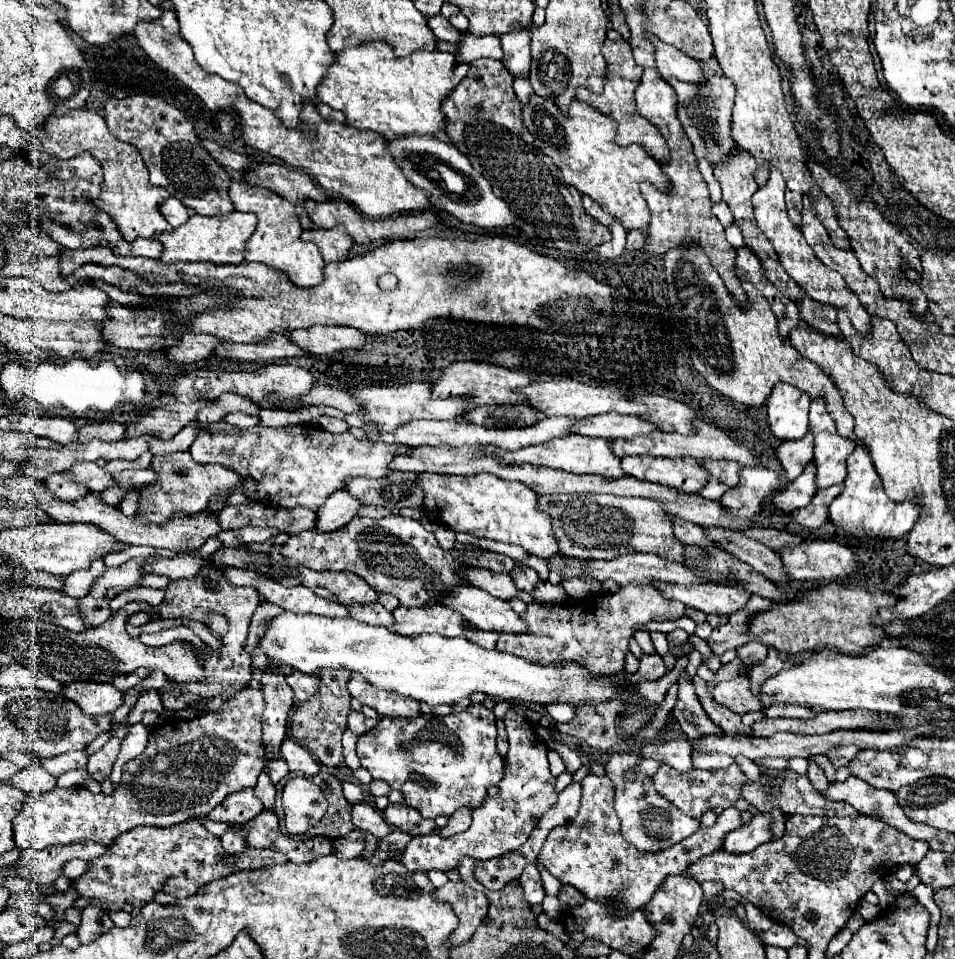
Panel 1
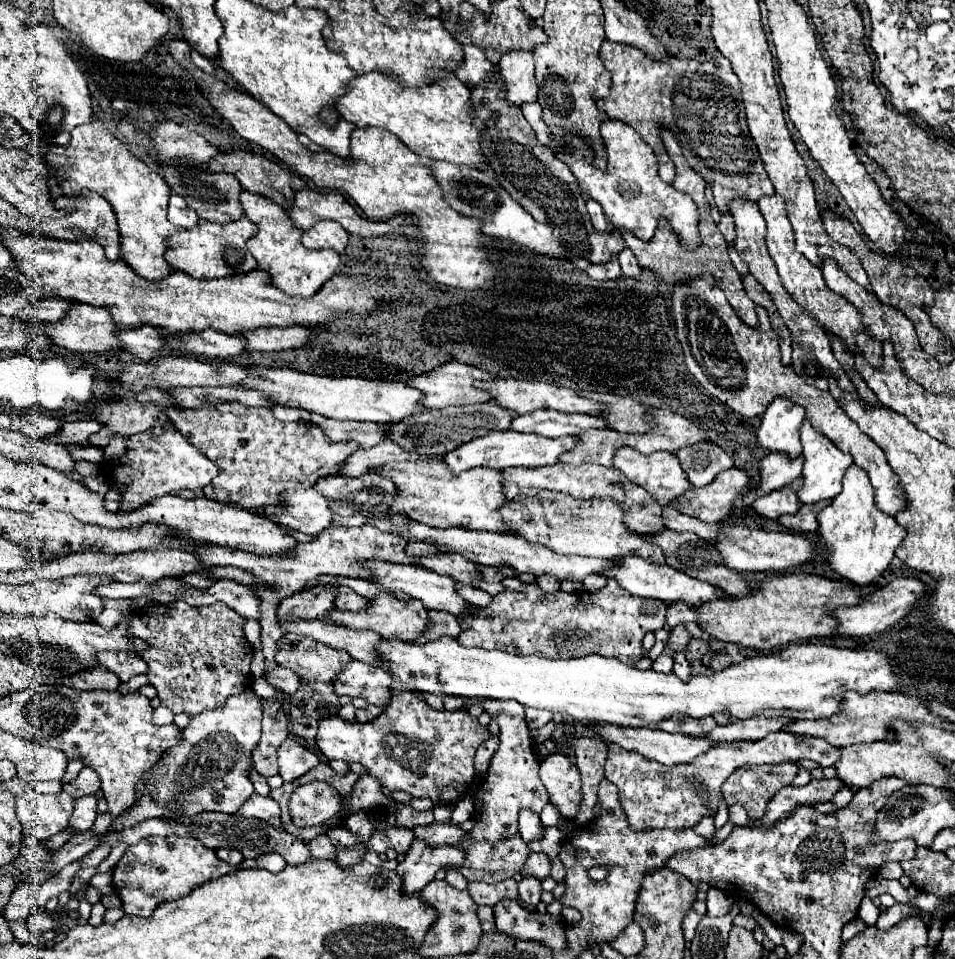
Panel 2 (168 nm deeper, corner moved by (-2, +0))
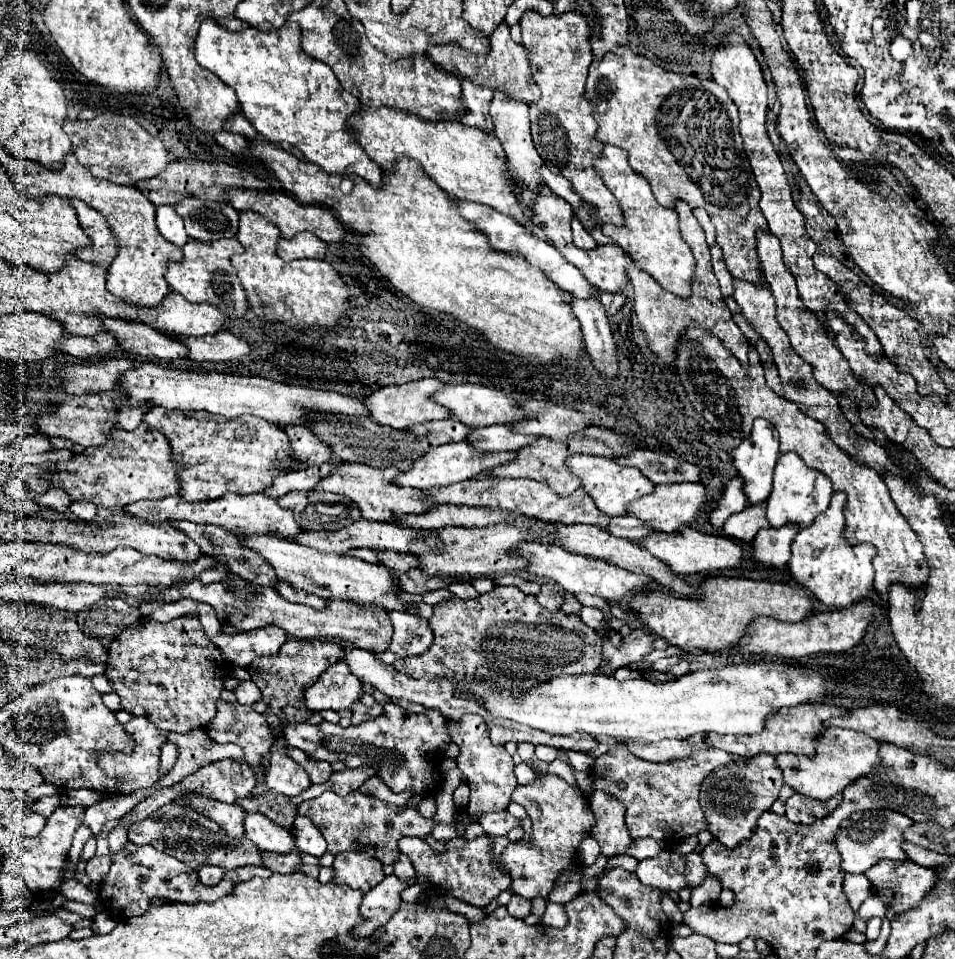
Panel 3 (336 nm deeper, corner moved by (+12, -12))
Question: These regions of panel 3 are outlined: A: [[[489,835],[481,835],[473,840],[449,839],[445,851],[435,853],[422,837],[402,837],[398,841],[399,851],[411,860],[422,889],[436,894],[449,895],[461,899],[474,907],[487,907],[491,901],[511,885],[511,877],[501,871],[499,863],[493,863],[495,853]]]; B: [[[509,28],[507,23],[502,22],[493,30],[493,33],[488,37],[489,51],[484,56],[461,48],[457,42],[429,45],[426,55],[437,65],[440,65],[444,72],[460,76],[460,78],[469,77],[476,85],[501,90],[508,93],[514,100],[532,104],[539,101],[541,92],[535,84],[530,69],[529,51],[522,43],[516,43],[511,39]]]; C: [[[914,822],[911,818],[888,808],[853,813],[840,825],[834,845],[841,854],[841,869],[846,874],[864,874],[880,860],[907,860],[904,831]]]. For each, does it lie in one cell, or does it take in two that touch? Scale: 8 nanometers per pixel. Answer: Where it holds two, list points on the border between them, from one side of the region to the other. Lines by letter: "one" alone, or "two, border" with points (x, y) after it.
A: one
B: one
C: one

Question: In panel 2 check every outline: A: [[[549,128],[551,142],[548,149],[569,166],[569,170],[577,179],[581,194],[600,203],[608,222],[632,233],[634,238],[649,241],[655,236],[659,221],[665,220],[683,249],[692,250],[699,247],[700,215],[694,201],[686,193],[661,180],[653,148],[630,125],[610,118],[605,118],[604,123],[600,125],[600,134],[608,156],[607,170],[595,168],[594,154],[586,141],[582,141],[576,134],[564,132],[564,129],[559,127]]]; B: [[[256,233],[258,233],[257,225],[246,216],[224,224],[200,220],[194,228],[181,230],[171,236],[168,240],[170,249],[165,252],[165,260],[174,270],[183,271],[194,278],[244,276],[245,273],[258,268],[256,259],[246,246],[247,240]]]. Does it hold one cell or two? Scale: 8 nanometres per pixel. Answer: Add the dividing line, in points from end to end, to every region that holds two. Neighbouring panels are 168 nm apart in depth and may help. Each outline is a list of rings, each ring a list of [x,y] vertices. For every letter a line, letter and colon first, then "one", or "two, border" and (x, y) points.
A: one
B: one

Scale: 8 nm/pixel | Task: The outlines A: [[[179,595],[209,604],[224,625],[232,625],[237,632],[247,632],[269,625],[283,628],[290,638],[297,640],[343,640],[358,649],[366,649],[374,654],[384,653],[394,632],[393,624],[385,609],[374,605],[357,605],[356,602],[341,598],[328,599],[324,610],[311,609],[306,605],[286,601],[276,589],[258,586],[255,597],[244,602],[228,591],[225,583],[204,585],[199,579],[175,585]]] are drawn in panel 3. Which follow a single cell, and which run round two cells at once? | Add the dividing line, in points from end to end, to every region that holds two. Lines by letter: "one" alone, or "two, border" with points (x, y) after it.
A: one

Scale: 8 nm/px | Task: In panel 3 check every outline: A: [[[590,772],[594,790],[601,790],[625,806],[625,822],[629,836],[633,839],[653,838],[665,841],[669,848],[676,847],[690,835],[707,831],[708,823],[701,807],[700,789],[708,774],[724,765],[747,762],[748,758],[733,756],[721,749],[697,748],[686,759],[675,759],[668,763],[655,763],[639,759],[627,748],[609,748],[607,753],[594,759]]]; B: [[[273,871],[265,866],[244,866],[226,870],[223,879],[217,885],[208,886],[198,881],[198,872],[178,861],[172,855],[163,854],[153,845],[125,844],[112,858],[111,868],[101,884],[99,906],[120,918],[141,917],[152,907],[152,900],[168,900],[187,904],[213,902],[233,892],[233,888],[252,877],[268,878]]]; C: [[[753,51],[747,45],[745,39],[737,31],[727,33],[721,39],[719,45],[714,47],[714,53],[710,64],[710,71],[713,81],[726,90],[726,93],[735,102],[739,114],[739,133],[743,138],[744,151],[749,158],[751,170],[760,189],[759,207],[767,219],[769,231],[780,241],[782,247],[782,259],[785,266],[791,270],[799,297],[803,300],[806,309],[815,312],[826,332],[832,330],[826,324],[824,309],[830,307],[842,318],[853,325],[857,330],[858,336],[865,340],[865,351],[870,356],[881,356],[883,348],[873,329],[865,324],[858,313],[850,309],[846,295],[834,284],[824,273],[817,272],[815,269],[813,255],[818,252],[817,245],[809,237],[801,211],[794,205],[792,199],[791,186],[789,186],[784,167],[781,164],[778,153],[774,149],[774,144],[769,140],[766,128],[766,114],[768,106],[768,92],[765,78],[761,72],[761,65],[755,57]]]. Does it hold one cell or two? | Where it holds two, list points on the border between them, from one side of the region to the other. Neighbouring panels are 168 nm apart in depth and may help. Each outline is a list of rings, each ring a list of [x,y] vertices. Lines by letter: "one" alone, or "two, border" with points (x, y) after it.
A: one
B: one
C: one

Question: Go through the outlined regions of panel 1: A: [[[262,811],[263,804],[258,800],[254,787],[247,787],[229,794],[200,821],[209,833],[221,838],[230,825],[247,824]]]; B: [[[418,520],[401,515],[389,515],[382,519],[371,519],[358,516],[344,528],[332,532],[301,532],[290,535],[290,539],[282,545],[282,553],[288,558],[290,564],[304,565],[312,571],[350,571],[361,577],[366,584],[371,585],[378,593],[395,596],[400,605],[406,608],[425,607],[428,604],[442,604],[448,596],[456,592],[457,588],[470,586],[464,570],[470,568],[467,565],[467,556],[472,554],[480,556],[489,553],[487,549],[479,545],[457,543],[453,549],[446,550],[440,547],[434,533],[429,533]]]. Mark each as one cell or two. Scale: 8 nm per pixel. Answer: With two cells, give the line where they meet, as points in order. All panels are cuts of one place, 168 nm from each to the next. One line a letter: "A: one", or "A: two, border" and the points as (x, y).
A: two, border (206, 817), (215, 821), (223, 820), (230, 824)
B: one

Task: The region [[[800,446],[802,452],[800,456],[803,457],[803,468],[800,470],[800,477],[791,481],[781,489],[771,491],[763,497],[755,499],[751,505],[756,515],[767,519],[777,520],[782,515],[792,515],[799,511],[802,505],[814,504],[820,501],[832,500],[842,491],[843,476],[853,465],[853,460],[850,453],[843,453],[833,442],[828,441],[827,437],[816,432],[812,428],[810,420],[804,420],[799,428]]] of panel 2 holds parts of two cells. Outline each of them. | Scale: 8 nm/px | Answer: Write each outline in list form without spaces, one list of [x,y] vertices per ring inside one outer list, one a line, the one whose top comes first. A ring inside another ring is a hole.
[[[804,420],[799,428],[800,446],[802,452],[800,456],[803,457],[803,468],[800,470],[800,476],[803,478],[803,485],[797,491],[797,497],[802,505],[814,504],[820,501],[832,500],[842,491],[843,476],[853,465],[853,460],[850,453],[843,453],[833,442],[828,441],[827,437],[816,432],[812,428],[810,420]]]
[[[802,476],[797,477],[775,491],[763,497],[755,499],[751,505],[756,515],[767,519],[777,520],[782,515],[792,515],[799,511],[802,507],[802,502],[797,497],[797,491],[801,485],[803,485]]]

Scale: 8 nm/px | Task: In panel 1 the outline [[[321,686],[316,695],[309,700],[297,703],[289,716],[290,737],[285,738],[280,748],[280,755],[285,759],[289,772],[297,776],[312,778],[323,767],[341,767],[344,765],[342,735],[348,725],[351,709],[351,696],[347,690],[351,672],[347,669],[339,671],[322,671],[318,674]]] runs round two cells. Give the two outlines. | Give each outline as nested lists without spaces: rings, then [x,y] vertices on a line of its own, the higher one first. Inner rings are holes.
[[[347,669],[339,671],[322,671],[318,674],[321,686],[316,695],[309,700],[297,703],[289,716],[290,737],[299,745],[309,750],[313,758],[323,767],[341,767],[344,765],[342,735],[348,725],[348,715],[351,709],[351,696],[347,690],[351,672]]]
[[[292,737],[285,738],[280,748],[280,755],[285,759],[289,772],[297,773],[297,776],[312,778],[322,770],[322,764],[318,763],[309,750],[302,747]]]

